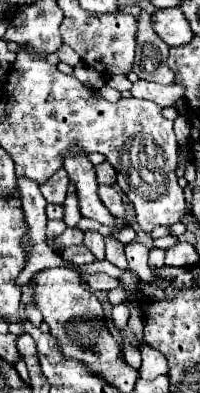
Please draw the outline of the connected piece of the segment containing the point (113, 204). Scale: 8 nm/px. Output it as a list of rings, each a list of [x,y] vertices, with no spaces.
[[[98,185],[98,193],[100,193],[100,201],[104,201],[106,209],[114,217],[126,219],[126,213],[124,213],[124,207],[122,207],[122,197],[120,197],[120,193],[114,187],[110,187],[110,185]]]

